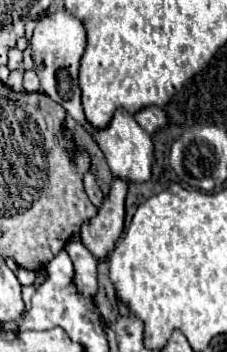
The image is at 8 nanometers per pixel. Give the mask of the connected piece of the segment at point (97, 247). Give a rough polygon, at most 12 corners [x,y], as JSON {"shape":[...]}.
{"shape":[[114,178],[98,214],[80,228],[100,260],[124,230],[128,182]]}

